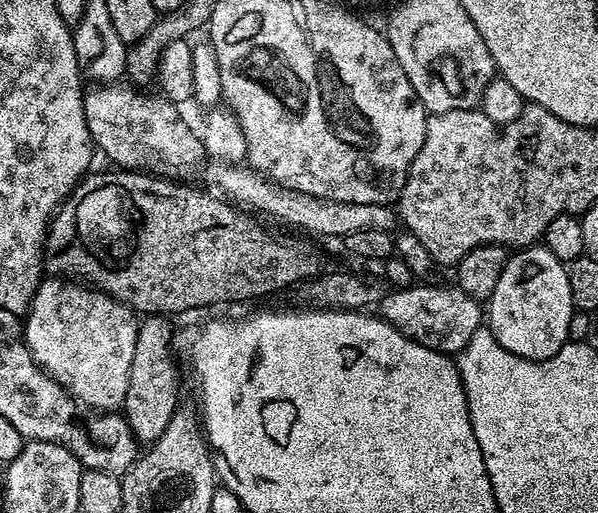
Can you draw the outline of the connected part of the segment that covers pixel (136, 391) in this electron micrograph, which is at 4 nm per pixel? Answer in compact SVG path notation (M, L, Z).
M150 315L139 324L136 355L132 361L130 386L124 402L126 424L142 443L153 443L160 439L180 405L178 369L174 366L174 353L170 350L170 325L165 319L162 315Z

